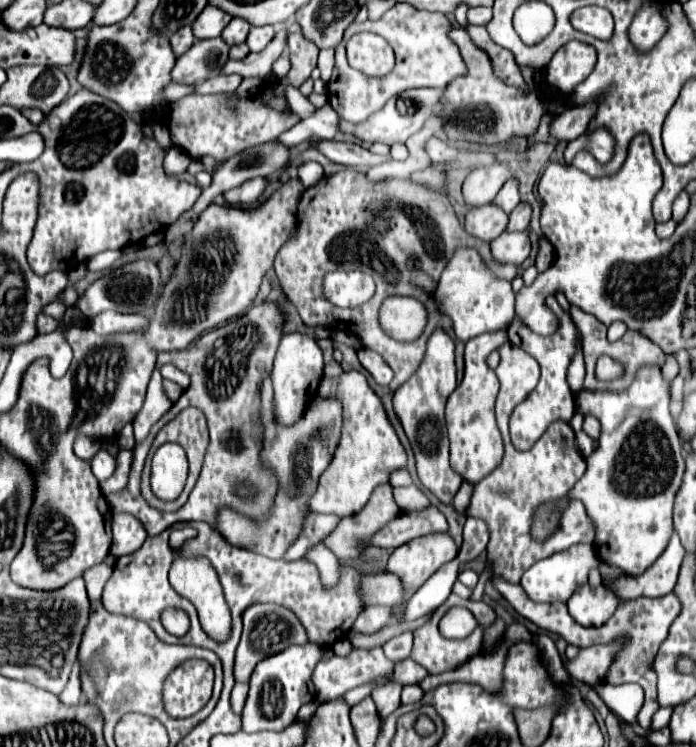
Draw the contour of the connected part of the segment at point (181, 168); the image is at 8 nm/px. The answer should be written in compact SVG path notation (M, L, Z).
M172 145L164 157L164 171L166 171L166 175L180 175L186 171L190 161L192 161L192 157L182 147Z

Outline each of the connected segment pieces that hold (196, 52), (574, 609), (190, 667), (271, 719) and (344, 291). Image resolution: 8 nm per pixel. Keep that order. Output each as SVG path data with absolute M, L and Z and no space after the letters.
M222 37L196 41L190 51L178 57L172 69L172 79L178 83L194 85L198 81L206 81L208 77L214 77L226 63L228 49L230 47L226 47L226 41L222 41Z
M590 583L580 585L568 599L568 611L572 619L584 627L604 625L616 611L616 595L604 585L592 587Z
M184 661L164 681L164 709L174 717L198 713L212 697L214 669L204 661Z
M298 645L288 647L274 657L260 661L250 677L250 693L242 711L242 731L282 731L292 725L298 717L298 711L304 703L310 703L316 697L312 685L312 671L320 659L318 645Z
M330 271L324 277L324 297L338 307L356 307L374 295L374 279L362 271Z

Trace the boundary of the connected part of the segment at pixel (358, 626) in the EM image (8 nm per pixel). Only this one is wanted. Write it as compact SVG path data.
M366 607L354 621L354 629L360 633L376 633L390 621L390 607Z

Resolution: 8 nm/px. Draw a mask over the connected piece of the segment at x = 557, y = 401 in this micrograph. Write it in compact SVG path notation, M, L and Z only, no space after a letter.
M548 297L548 307L552 309L552 313L558 317L558 329L556 333L552 335L534 335L530 327L526 327L522 321L518 321L518 317L512 321L514 325L508 327L508 337L512 339L512 343L518 345L518 337L520 337L520 347L532 355L540 369L542 369L542 375L540 375L540 383L536 385L536 389L513 410L509 421L509 432L511 442L514 447L518 447L520 451L526 451L530 449L540 437L542 433L546 431L546 427L556 421L556 419L562 419L562 421L570 421L574 411L576 411L576 403L574 403L574 393L570 391L570 385L566 381L566 373L568 373L568 363L576 351L576 345L574 345L574 339L576 339L576 325L572 323L570 315L562 311L562 307L558 305L558 301L554 297Z

